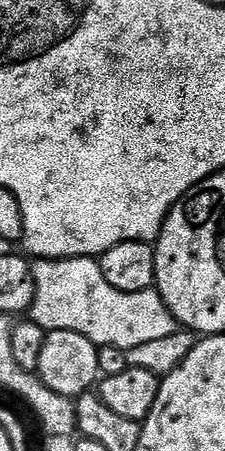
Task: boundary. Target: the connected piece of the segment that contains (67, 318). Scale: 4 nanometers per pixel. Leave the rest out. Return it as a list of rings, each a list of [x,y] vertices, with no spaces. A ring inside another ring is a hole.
[[[72,256],[70,260],[39,260],[37,264],[37,309],[39,308],[39,316],[37,322],[48,330],[73,330],[77,334],[85,334],[94,339],[95,343],[100,346],[117,346],[118,348],[132,348],[133,346],[141,346],[145,342],[153,342],[160,338],[165,338],[168,334],[180,331],[181,325],[171,311],[165,306],[165,302],[159,296],[158,291],[150,292],[126,292],[125,290],[117,290],[113,286],[109,286],[109,282],[105,282],[105,274],[101,274],[101,266],[98,259],[90,256]]]

